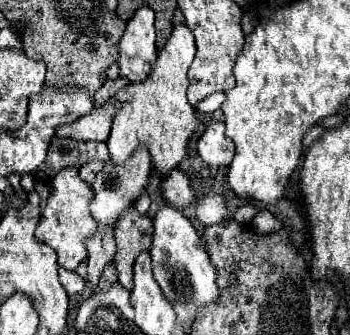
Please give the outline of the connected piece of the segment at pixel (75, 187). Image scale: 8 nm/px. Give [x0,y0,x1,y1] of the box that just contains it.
[36,168,98,270]

